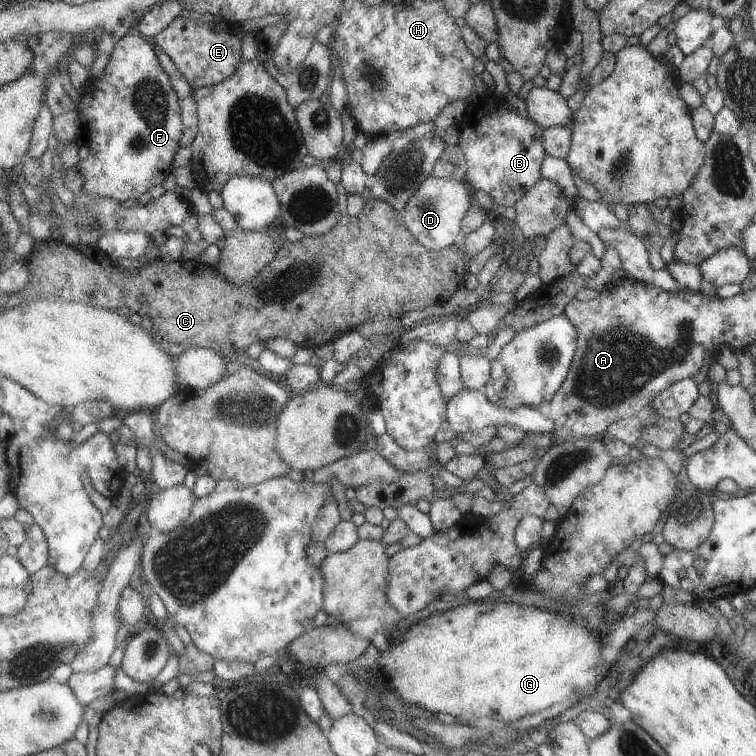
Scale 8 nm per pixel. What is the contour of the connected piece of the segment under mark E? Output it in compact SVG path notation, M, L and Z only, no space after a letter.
M188 15L177 16L163 32L153 36L152 42L170 58L194 91L219 85L235 74L243 61L241 38L234 29L217 32L211 23L202 25L201 22L193 22Z

